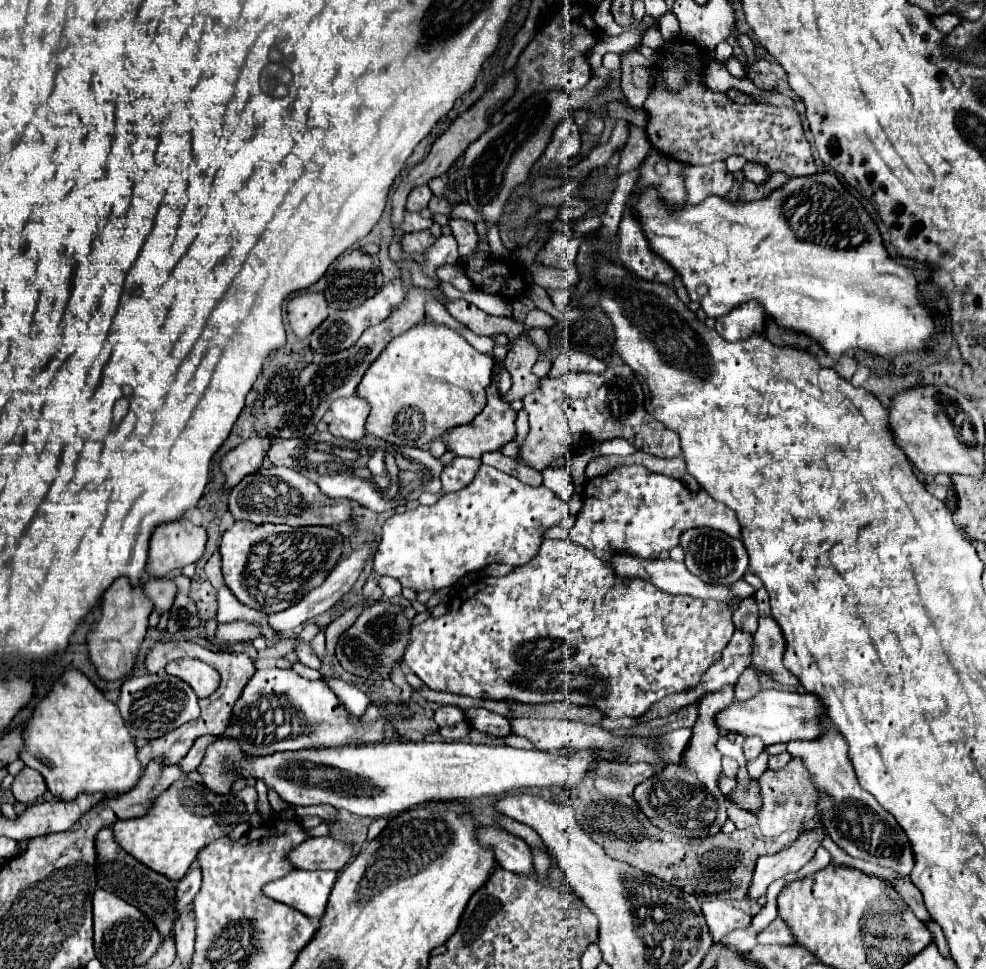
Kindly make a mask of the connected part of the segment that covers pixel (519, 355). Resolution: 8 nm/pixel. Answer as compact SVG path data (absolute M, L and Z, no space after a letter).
M524 335L512 341L512 349L504 359L504 367L512 377L512 389L504 395L508 403L514 399L522 399L524 395L536 389L538 377L532 375L532 367L536 359L538 359L538 349Z

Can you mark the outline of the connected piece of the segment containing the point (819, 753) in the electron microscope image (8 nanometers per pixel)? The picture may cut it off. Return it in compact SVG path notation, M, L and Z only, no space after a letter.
M828 727L828 731L820 739L788 743L788 753L792 757L802 757L808 771L812 771L820 789L820 821L824 827L828 827L828 837L838 847L842 847L852 857L890 867L904 877L912 873L914 851L908 837L904 835L896 819L884 807L880 807L880 803L868 791L858 785L852 761L848 759L848 743L840 735L840 731L836 731L836 727Z

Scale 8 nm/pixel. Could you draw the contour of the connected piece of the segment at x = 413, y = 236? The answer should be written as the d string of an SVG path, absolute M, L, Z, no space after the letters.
M420 231L420 233L404 233L400 239L400 245L408 253L424 253L430 245L434 243L434 237L430 231Z

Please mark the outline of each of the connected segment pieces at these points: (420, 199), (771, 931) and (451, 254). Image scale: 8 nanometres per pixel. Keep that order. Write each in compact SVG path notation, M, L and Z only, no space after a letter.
M420 185L420 187L414 187L408 195L408 201L406 201L406 209L408 211L422 211L424 207L428 207L428 201L432 197L432 191L428 185Z
M777 917L770 925L760 932L757 937L759 944L794 945L796 937L792 935L790 927Z
M442 235L430 249L426 255L426 263L422 263L422 271L426 275L430 275L432 279L436 279L436 269L440 265L446 263L456 263L458 261L458 253L456 253L456 239L454 235Z

